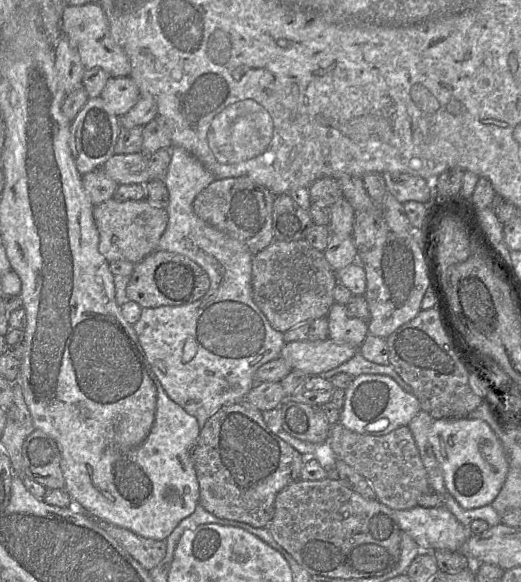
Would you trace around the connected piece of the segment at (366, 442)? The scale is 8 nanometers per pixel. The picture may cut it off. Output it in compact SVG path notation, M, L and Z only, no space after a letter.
M337 422L330 427L328 445L336 459L344 461L372 486L376 499L393 510L411 509L428 488L426 469L412 432L401 426L385 435L353 432Z

